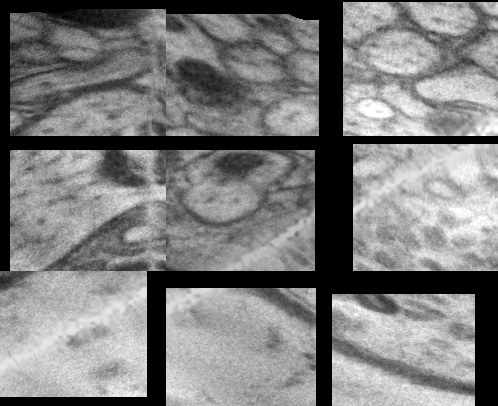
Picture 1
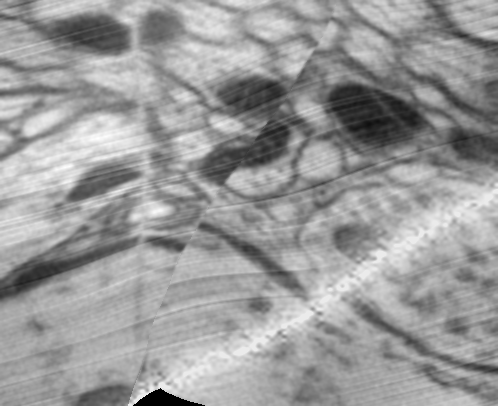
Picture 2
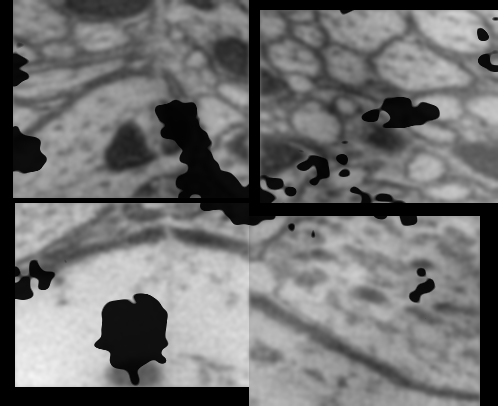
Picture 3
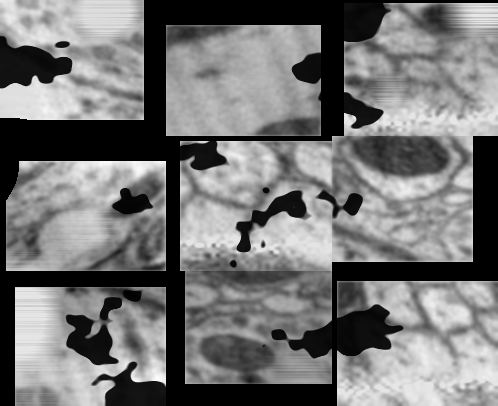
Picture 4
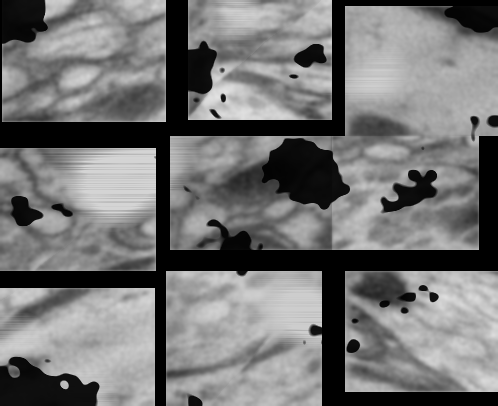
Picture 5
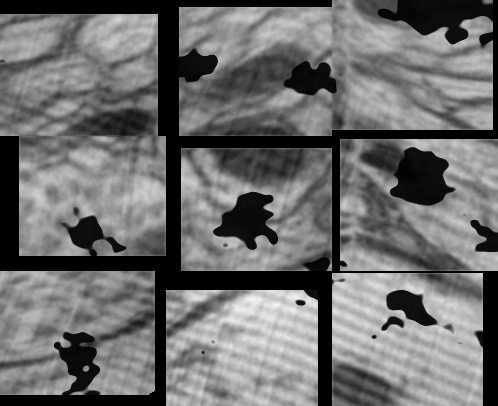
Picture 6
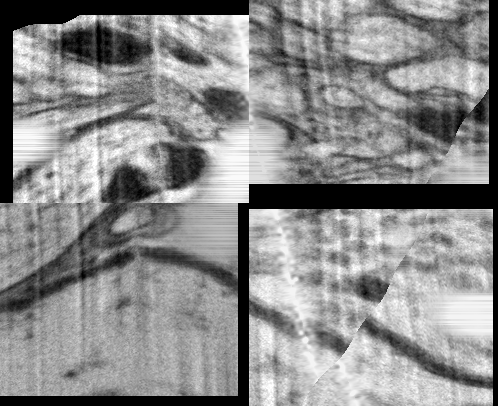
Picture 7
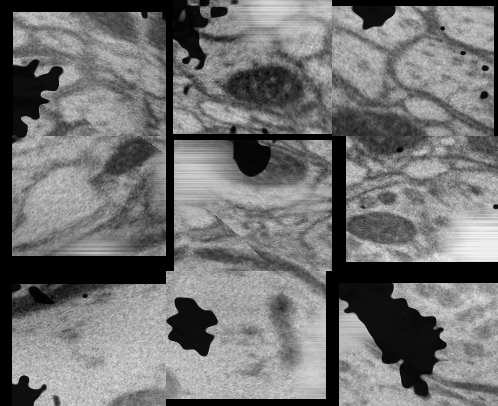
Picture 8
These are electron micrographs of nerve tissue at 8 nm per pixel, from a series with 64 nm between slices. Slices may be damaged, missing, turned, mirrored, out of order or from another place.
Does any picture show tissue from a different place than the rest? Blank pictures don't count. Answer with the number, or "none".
none

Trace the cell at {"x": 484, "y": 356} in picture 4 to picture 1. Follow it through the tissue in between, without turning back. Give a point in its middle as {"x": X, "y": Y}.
{"x": 256, "y": 64}

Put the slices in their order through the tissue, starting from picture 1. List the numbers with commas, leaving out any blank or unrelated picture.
1, 7, 3, 5, 6, 2, 8, 4

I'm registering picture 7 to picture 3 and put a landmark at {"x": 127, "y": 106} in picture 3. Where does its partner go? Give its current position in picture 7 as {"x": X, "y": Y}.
{"x": 125, "y": 149}

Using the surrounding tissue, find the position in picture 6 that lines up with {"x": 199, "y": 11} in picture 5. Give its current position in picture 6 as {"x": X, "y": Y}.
{"x": 340, "y": 14}

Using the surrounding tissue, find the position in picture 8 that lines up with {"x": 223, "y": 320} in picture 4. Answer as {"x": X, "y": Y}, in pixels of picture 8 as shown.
{"x": 372, "y": 197}

